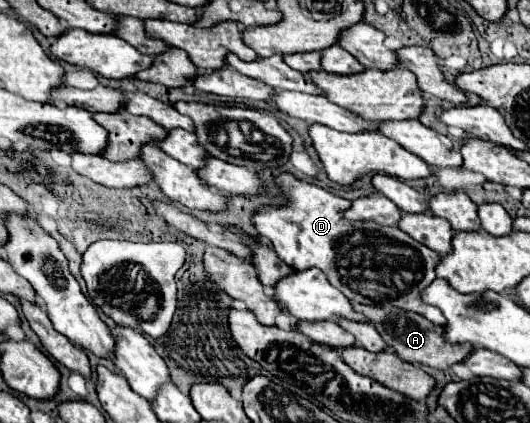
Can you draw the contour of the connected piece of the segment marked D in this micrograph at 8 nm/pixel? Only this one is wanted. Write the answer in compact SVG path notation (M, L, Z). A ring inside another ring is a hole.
M290 173L280 175L276 181L284 191L286 203L282 207L260 209L254 215L254 225L256 225L260 235L268 237L274 243L276 255L288 267L292 267L296 271L310 269L310 267L322 269L322 273L326 273L328 281L336 289L346 293L346 297L354 303L374 305L374 307L398 307L398 309L404 309L404 311L420 313L422 317L430 319L432 323L446 325L446 317L442 315L442 311L438 311L432 305L426 305L420 299L424 285L430 285L434 281L434 267L442 259L438 253L434 253L426 245L418 243L408 233L400 231L398 227L384 227L384 225L378 225L378 223L372 223L372 221L346 221L344 211L350 209L350 201L346 201L346 199L342 199L342 197L338 197L338 195L334 195L334 193L322 189L322 187L304 183Z

